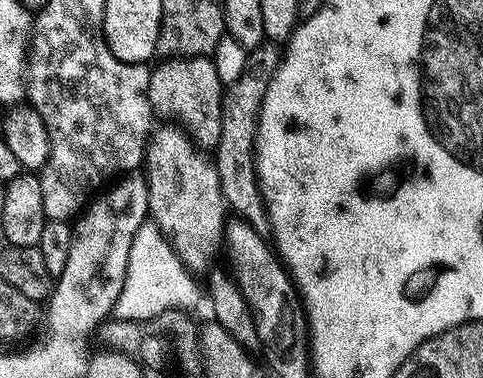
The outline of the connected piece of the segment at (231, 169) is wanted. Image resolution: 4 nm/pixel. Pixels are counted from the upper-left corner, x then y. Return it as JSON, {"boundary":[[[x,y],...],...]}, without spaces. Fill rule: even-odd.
{"boundary":[[[263,43],[249,50],[244,63],[244,75],[236,83],[225,86],[222,94],[222,118],[220,119],[220,143],[212,156],[218,167],[220,187],[227,206],[234,209],[239,218],[248,222],[257,233],[269,234],[270,220],[262,192],[258,186],[258,172],[254,166],[254,140],[258,134],[258,116],[262,100],[278,70],[280,49],[277,44]]]}

